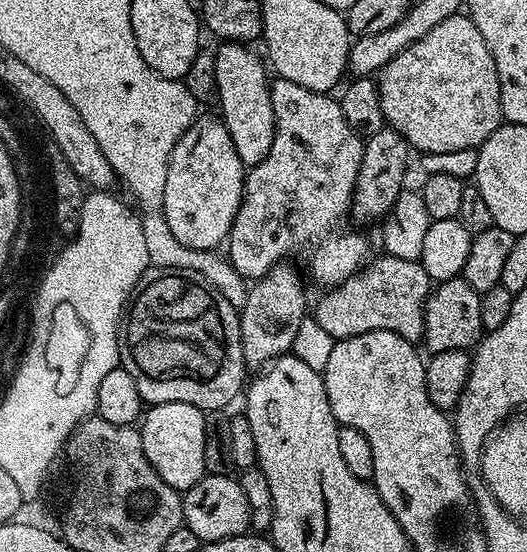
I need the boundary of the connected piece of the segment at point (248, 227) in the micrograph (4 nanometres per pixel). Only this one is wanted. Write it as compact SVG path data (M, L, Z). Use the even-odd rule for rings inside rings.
M280 77L274 78L270 82L269 92L271 93L271 109L275 109L275 141L271 145L271 153L267 157L263 157L263 161L259 161L259 165L248 168L245 177L245 195L239 205L239 213L229 230L227 240L227 248L229 247L229 251L227 250L228 261L241 274L244 280L256 281L262 279L278 263L288 260L290 258L288 255L293 255L296 251L308 251L305 259L309 262L310 277L321 286L321 289L338 287L340 283L347 281L358 271L362 270L371 259L368 241L359 232L348 231L347 228L341 227L341 222L344 221L345 215L347 219L353 206L353 190L355 189L355 181L359 177L359 165L363 161L365 139L358 131L351 129L351 125L347 123L347 117L343 117L343 109L340 102L332 94L324 91L303 89L303 85L295 85L295 81L287 81Z

